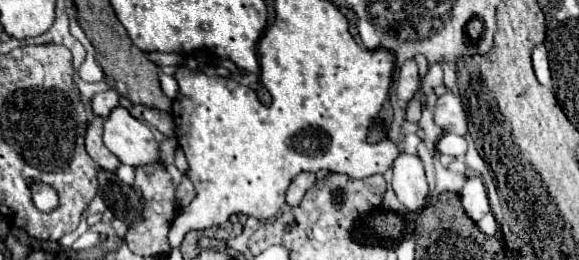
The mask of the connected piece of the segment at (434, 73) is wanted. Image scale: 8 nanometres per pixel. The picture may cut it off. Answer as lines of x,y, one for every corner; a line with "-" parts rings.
439,62
431,64
425,78
423,78
423,86
421,86
421,106
425,108
427,106
427,96
431,90
435,90
437,86
443,84
443,68

